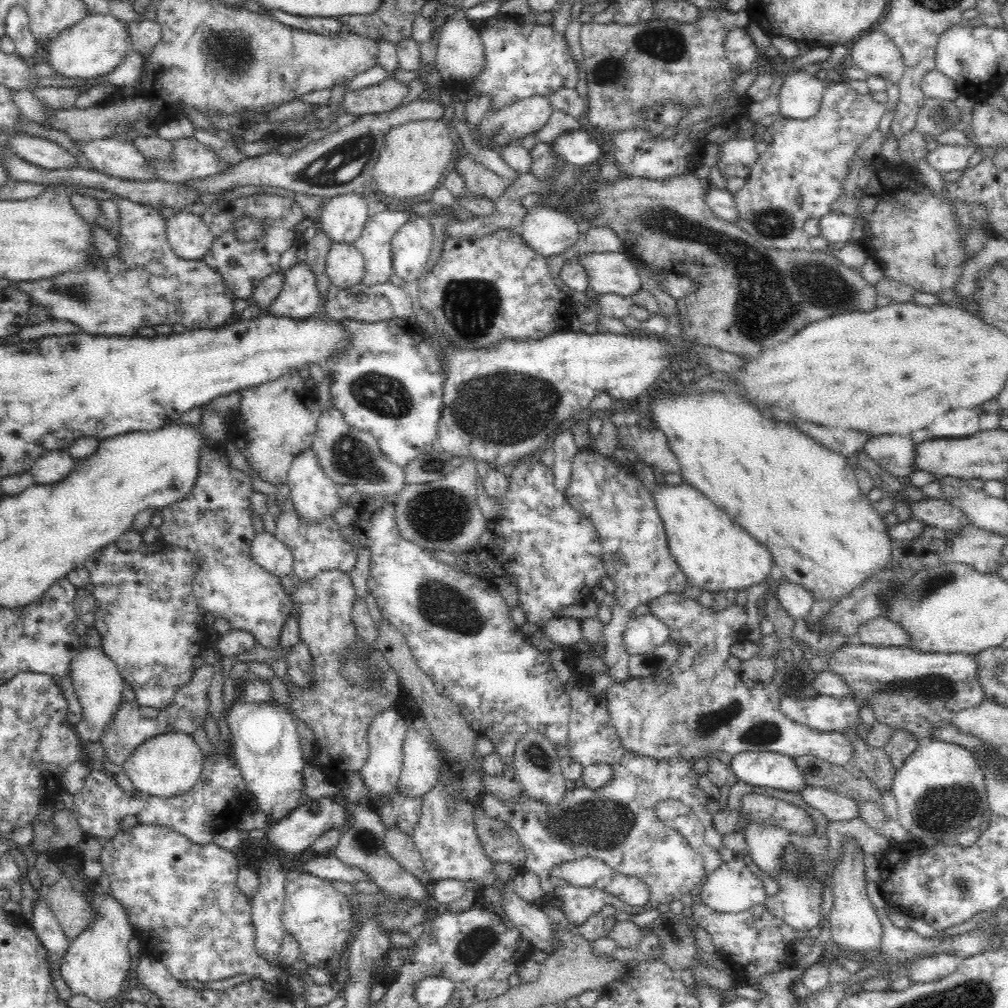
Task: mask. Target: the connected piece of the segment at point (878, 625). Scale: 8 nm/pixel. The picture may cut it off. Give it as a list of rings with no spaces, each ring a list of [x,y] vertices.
[[[878,617],[861,624],[857,632],[857,642],[874,646],[911,646],[909,634],[897,622],[888,617]]]

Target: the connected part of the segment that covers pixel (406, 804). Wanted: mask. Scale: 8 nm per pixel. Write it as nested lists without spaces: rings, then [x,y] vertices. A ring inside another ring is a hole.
[[[396,786],[386,796],[379,796],[371,791],[369,803],[372,810],[378,813],[386,831],[398,829],[412,836],[421,815],[423,796],[406,796],[399,786]]]

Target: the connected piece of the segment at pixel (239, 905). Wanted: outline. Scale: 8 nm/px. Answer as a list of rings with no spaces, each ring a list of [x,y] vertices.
[[[118,822],[118,828],[116,828],[116,834],[110,839],[100,839],[100,841],[101,841],[101,844],[103,844],[103,849],[101,851],[101,855],[98,861],[104,867],[105,873],[108,875],[108,878],[111,884],[112,896],[114,897],[114,899],[118,901],[118,903],[120,903],[120,905],[122,905],[122,907],[124,907],[124,911],[126,911],[126,915],[128,915],[129,923],[133,927],[135,937],[141,943],[142,949],[144,950],[144,952],[147,954],[147,956],[152,957],[155,960],[158,960],[170,972],[170,975],[173,978],[176,978],[176,980],[180,982],[181,981],[196,981],[198,983],[208,983],[211,981],[224,980],[224,979],[232,978],[240,974],[244,974],[248,977],[262,980],[263,983],[267,984],[267,986],[282,986],[282,987],[288,988],[288,986],[290,985],[290,977],[289,977],[289,974],[286,972],[286,970],[282,969],[281,967],[272,966],[264,958],[261,958],[260,956],[258,956],[258,954],[256,954],[255,931],[251,925],[252,921],[250,921],[250,912],[251,912],[250,898],[244,896],[244,894],[240,892],[240,889],[238,889],[237,874],[241,866],[238,864],[238,861],[236,860],[236,857],[234,856],[234,854],[232,854],[232,851],[224,850],[218,847],[218,845],[214,844],[213,842],[205,844],[205,845],[194,844],[190,842],[188,838],[186,838],[185,836],[182,836],[180,833],[176,832],[175,830],[172,830],[171,828],[162,827],[162,826],[153,825],[153,824],[142,824],[142,823],[138,823],[137,825],[125,830],[125,829],[122,829],[122,827],[119,827],[119,822]]]

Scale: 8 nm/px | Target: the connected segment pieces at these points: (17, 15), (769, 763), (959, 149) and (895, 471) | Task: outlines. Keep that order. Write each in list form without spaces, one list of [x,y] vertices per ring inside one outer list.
[[[13,7],[8,12],[5,29],[6,36],[10,37],[16,45],[17,56],[24,60],[36,56],[39,44],[29,27],[29,17],[21,7]]]
[[[772,751],[738,752],[732,756],[730,768],[738,780],[752,786],[798,792],[807,785],[793,757]]]
[[[938,143],[933,151],[926,152],[926,160],[938,172],[950,172],[950,170],[965,170],[968,159],[975,155],[977,147],[970,144],[965,147],[958,144]]]
[[[910,435],[872,436],[862,446],[860,452],[898,479],[906,479],[915,470],[915,443]]]

